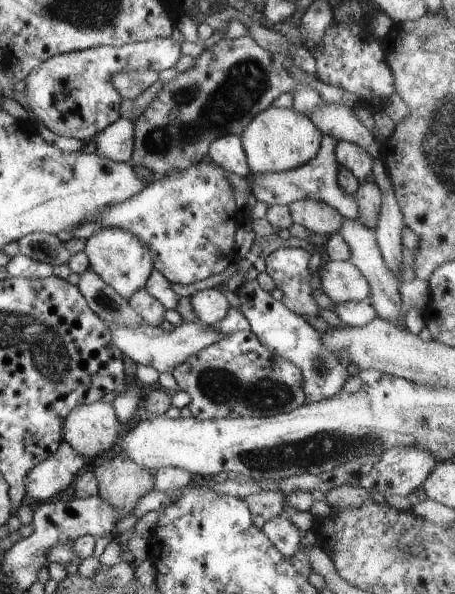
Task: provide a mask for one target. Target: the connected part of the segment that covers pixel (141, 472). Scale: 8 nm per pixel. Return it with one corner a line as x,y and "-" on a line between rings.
121,454
92,470
98,479
99,496
112,505
118,520
132,514
138,501
155,486
151,470

